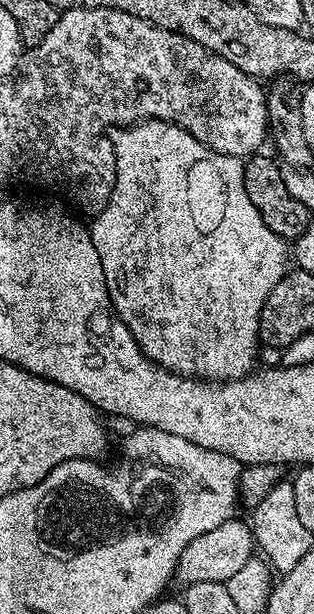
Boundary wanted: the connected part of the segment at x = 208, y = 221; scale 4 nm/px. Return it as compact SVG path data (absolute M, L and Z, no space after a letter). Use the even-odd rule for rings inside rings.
M137 122L119 131L112 138L112 154L116 158L116 179L112 198L102 213L95 215L90 229L94 248L98 248L98 260L102 260L102 272L106 276L106 288L112 301L116 317L126 324L126 328L139 344L140 351L156 365L180 374L183 378L197 378L206 382L233 382L236 378L246 378L253 373L252 361L256 349L261 349L260 313L278 280L282 280L290 262L290 250L285 239L279 238L262 220L258 208L250 204L244 191L244 162L234 156L214 152L202 145L190 132L170 122Z

